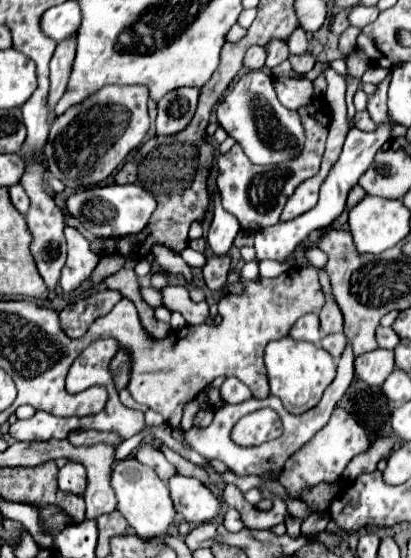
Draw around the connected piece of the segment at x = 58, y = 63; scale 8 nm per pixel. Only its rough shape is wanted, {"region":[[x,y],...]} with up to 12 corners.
{"region":[[76,34],[56,46],[50,62],[50,122],[66,90]]}

